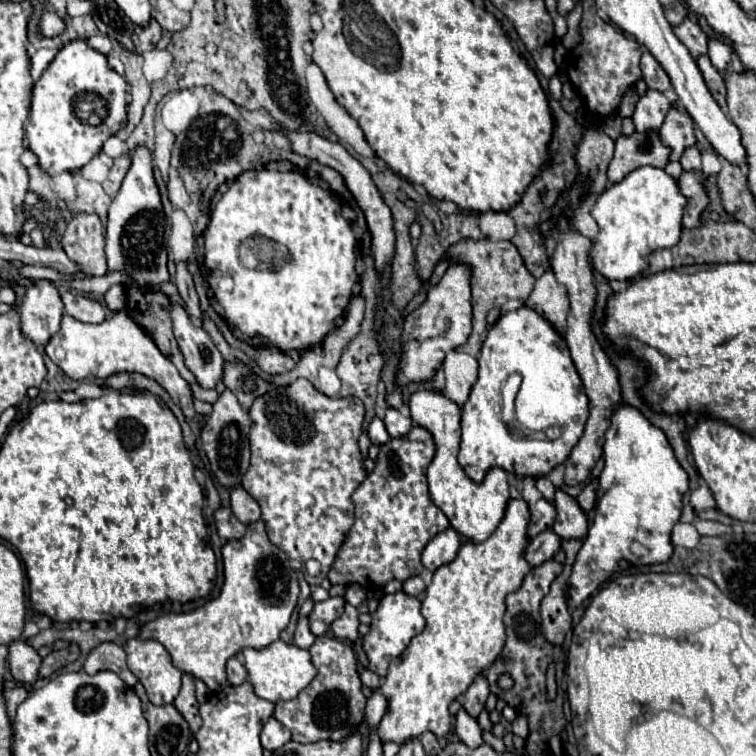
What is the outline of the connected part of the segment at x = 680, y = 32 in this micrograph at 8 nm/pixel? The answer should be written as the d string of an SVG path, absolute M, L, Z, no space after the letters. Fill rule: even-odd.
M684 18L684 22L680 22L678 26L672 26L676 38L690 50L690 54L694 58L698 58L698 54L706 54L708 52L708 38L706 34L702 34L700 26L696 22L692 22L690 18Z

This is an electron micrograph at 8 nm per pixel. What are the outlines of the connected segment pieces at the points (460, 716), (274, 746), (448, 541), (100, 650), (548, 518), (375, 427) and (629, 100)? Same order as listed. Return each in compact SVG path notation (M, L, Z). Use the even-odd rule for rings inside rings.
M464 708L458 710L456 714L456 722L454 722L454 730L458 734L458 738L470 746L470 748L476 748L480 746L484 740L482 740L482 730L478 726L478 720L474 716L470 716Z
M270 718L270 720L266 720L266 724L262 728L260 742L266 750L278 750L286 742L290 742L290 732L276 718Z
M450 526L444 532L438 532L424 548L422 552L422 564L428 570L436 570L438 566L444 566L456 558L456 552L460 548L462 540L460 534Z
M102 642L100 646L96 646L88 654L88 658L84 662L84 672L96 674L100 670L114 670L128 686L136 684L136 676L126 666L126 652L124 652L124 648L114 644L114 642Z
M540 498L540 500L536 502L536 506L530 508L530 512L532 512L530 526L528 526L528 536L530 536L530 538L534 538L536 534L552 528L552 524L554 524L554 520L556 520L556 508L554 508L554 504L550 504L548 500Z
M378 416L372 420L372 424L370 424L370 428L368 428L368 438L370 438L370 442L376 444L376 446L382 446L382 444L386 444L386 442L390 440L384 422L382 422Z
M628 90L624 100L622 100L622 106L618 110L620 118L630 118L634 114L634 108L636 108L636 100L638 100L638 94L634 90Z

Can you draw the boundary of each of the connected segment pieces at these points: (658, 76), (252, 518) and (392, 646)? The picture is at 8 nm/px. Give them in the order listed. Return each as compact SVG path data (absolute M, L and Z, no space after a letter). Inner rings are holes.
M644 50L642 54L642 60L640 60L640 68L642 68L642 76L644 76L644 82L650 90L658 90L658 92L670 92L672 84L670 84L670 78L668 74L664 72L664 68L656 62L656 58Z
M242 486L232 488L232 510L234 510L236 518L246 524L256 522L260 518L258 502Z
M394 592L394 594L382 596L378 610L372 614L370 632L364 636L364 642L362 642L362 648L370 660L368 668L376 672L380 678L384 678L388 664L404 652L410 638L414 638L424 630L424 624L426 622L420 614L420 600L416 596L410 596L406 592Z

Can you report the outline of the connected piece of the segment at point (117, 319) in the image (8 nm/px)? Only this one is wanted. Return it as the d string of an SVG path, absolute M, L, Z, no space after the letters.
M120 310L114 318L104 320L102 324L84 324L64 314L58 334L46 346L46 354L72 380L84 380L90 376L108 378L116 372L144 374L148 378L154 378L170 394L170 398L182 408L188 422L196 414L188 382L178 374L176 366L158 350L158 346L138 328L138 324L124 310Z

